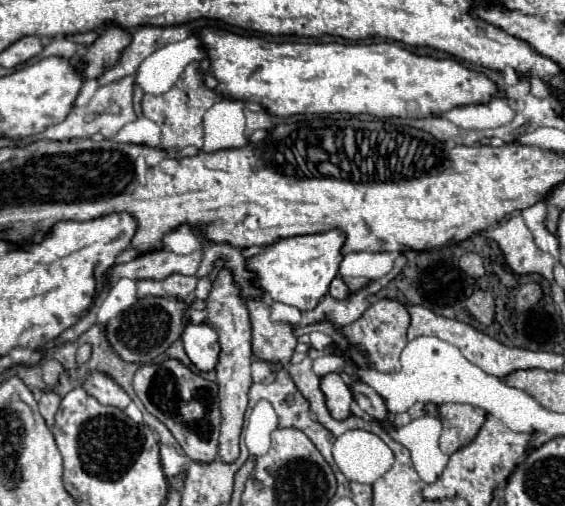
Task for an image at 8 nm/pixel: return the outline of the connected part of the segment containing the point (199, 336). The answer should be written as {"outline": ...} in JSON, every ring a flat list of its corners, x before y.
{"outline":[[187,322,185,324,185,330,181,334,183,338,183,344,185,344,185,352,187,356,191,358,191,362,207,372,207,370,213,370,215,364,217,364,217,332,207,324,207,322,201,322,201,324,195,324,195,322]]}

